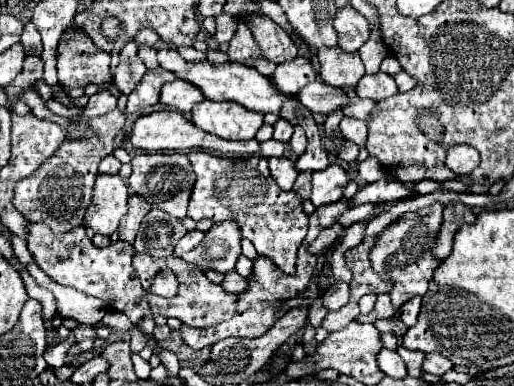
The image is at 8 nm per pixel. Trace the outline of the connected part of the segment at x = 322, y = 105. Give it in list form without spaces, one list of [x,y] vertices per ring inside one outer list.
[[[314,80],[298,92],[298,98],[304,108],[314,114],[330,116],[336,110],[344,110],[350,104],[348,94],[342,88],[332,88],[322,80]]]

